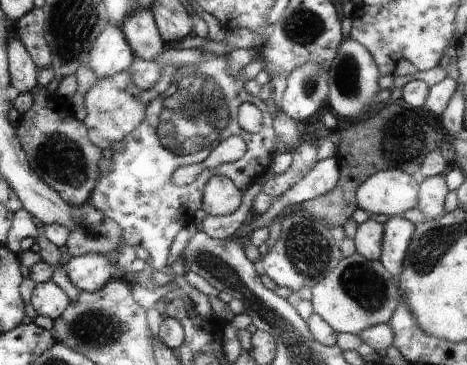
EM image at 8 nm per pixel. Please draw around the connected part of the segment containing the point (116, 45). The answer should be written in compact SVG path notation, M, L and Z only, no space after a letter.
M109 22L98 37L90 57L89 66L98 78L112 78L131 70L139 55L128 40L123 26Z

